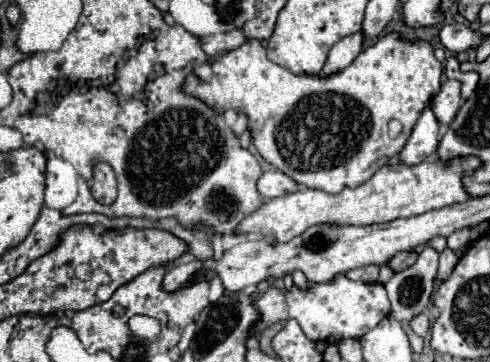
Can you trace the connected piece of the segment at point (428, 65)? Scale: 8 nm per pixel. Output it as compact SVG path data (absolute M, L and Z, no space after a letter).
M388 34L374 46L360 52L348 68L328 78L306 74L294 76L290 70L270 62L258 40L246 40L240 48L220 56L212 64L212 72L214 74L208 82L188 76L184 90L204 100L216 112L224 112L228 108L246 112L254 146L264 160L292 176L302 186L336 194L342 188L354 188L370 180L374 172L378 172L404 148L422 110L440 90L444 66L436 60L434 48L428 42L416 40L414 44L408 44L398 34Z

